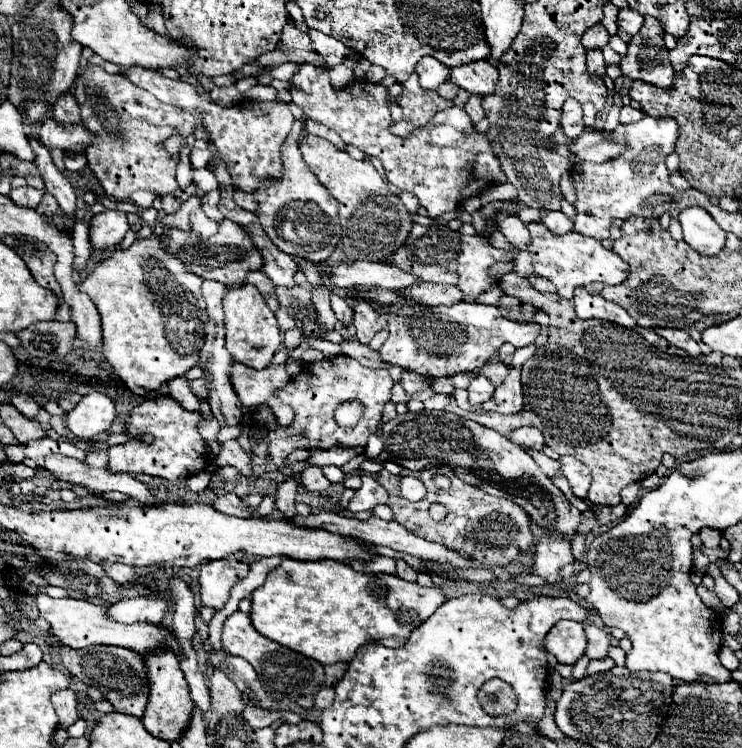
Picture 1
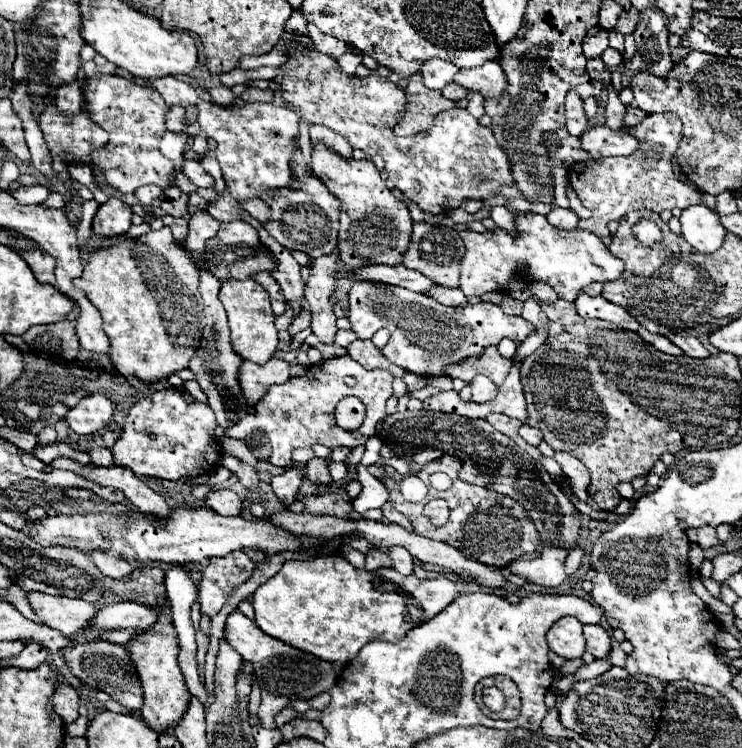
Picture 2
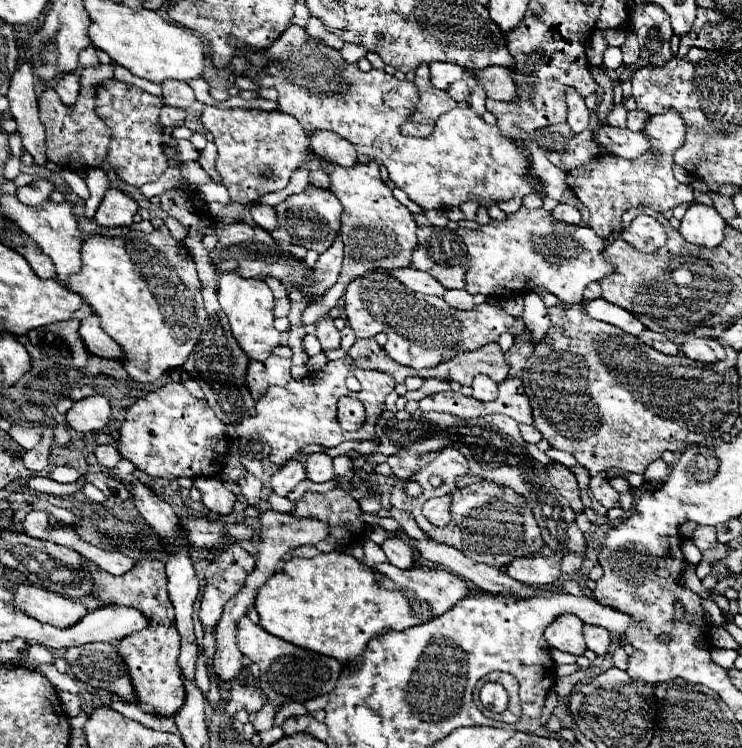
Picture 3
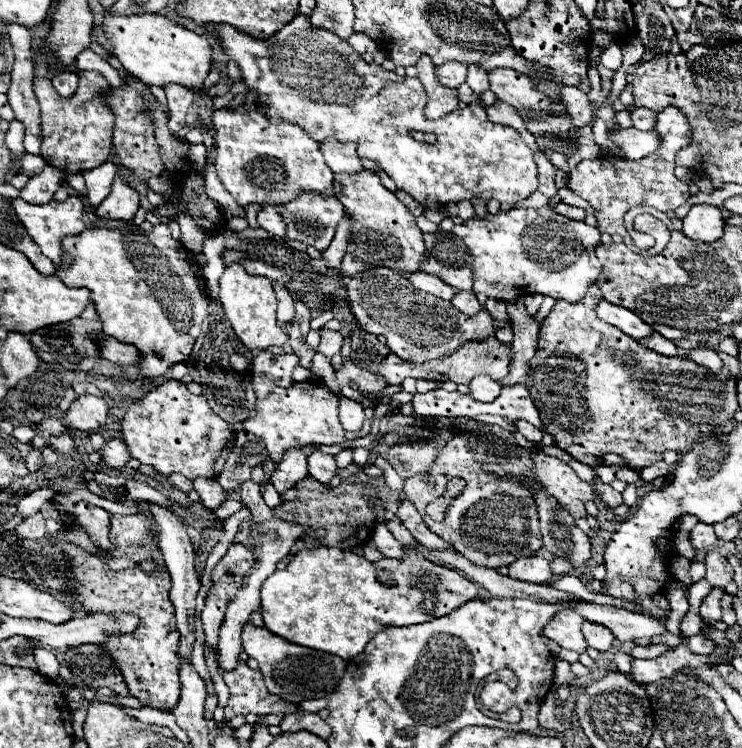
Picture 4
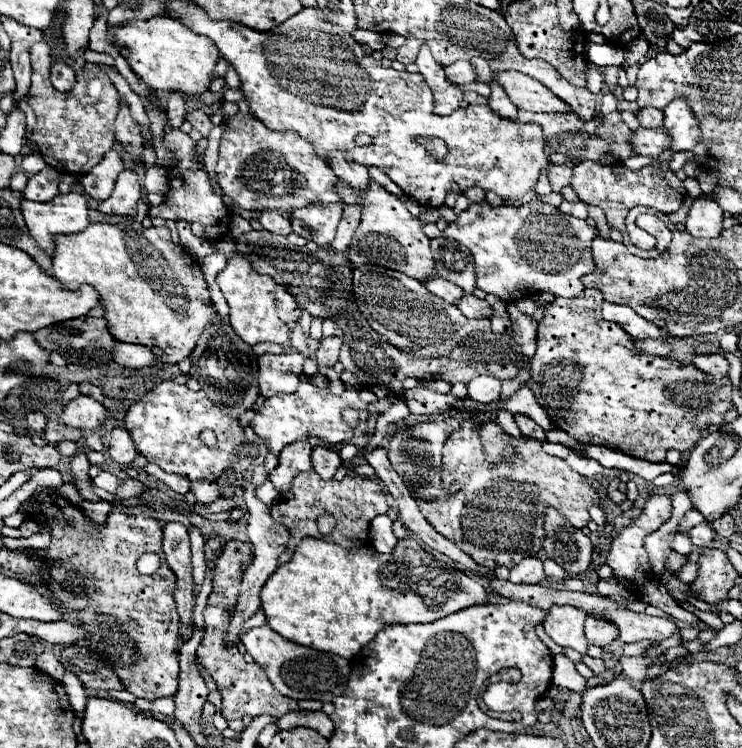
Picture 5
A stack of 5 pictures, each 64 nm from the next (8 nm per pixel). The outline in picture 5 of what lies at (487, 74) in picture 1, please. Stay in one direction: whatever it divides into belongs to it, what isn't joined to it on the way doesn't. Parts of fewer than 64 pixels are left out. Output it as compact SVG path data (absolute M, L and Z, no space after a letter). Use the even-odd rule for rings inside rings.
M506 70L498 72L494 80L504 88L516 108L530 112L570 112L568 106L560 102L560 98L556 98L546 86L542 86L538 80L532 80L530 76Z

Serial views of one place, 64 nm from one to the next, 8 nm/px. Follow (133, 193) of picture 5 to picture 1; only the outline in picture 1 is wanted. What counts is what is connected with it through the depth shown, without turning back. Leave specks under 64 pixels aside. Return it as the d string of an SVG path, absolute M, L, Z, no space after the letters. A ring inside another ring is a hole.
M104 210L102 214L92 216L90 220L90 244L94 250L106 250L118 246L128 232L128 220L124 212Z

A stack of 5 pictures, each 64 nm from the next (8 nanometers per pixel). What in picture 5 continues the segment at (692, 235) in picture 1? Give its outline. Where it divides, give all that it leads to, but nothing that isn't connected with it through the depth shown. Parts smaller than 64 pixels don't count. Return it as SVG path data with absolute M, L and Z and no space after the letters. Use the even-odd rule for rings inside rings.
M696 198L686 218L686 232L694 238L716 238L722 232L724 210L712 200Z

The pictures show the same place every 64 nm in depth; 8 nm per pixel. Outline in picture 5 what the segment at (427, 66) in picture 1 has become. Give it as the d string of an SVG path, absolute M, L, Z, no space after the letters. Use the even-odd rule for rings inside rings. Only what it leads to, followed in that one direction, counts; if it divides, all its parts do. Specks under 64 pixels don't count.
M454 62L450 66L444 66L446 80L452 84L470 84L474 80L474 70L468 62Z

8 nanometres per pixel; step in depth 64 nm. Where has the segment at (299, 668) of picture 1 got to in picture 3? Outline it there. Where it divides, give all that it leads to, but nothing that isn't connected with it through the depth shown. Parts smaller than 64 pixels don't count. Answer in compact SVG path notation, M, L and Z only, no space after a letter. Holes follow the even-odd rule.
M242 616L236 622L236 628L238 628L236 644L244 656L248 656L254 664L258 664L260 688L268 698L268 702L256 714L256 720L254 720L256 732L262 732L262 730L268 730L274 726L272 724L274 714L280 710L282 704L306 702L310 698L316 698L316 696L322 696L322 694L328 694L334 690L336 680L340 676L340 670L342 670L340 662L336 662L328 656L304 650L304 648L296 648L290 642L284 642L282 638L276 638L276 636L264 632L262 626L252 624L248 616Z

